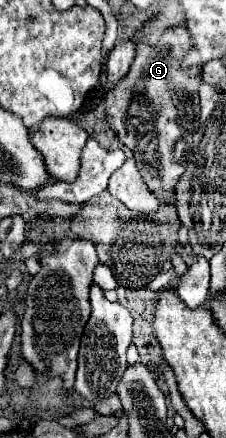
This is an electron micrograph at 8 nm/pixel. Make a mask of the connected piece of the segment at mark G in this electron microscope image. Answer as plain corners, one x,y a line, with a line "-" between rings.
175,27
163,33
157,45
137,45
135,61
127,77
119,83
119,89
113,89
105,95
105,119
109,129
117,139
133,151
133,159
141,171
141,177
147,189
161,203
175,203
175,185
185,173
187,165
193,161
193,135
199,129
199,85
201,85
201,67
181,67
187,51
193,49
193,41
185,27

